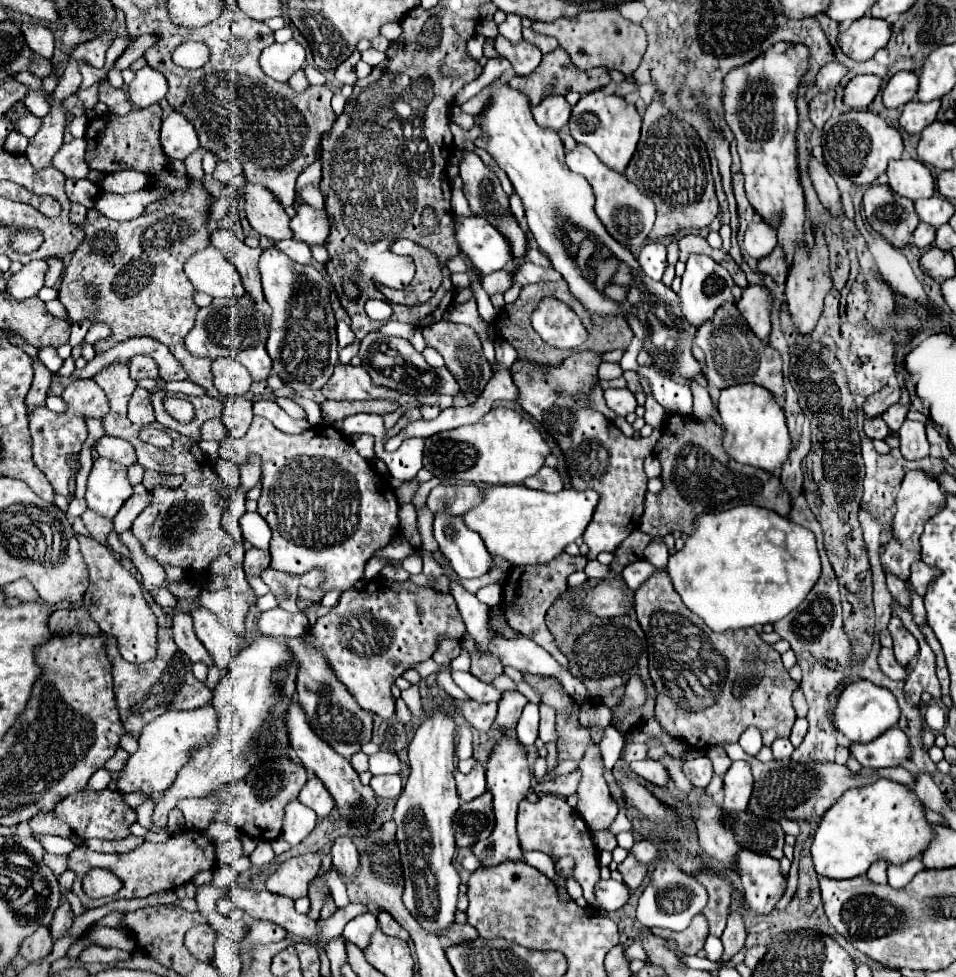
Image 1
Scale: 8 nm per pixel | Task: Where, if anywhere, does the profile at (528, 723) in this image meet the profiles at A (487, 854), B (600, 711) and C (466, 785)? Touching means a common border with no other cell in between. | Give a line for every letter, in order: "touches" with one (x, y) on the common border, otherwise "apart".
A: touches (518, 740)
B: apart
C: apart

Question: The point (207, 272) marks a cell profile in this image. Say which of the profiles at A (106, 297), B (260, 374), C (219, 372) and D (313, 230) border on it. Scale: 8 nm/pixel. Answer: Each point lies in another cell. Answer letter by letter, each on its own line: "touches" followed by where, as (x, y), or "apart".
A: touches (185, 263)
B: touches (229, 297)
C: apart
D: apart

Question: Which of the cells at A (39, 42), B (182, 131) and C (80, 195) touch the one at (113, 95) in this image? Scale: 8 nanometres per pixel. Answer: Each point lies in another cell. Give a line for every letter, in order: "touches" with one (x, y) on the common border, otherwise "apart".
A: apart
B: apart
C: apart

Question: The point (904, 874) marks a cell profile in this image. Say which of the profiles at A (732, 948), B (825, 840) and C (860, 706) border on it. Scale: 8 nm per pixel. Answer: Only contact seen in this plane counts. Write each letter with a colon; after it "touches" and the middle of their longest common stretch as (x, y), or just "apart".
A: apart
B: touches (907, 860)
C: apart

